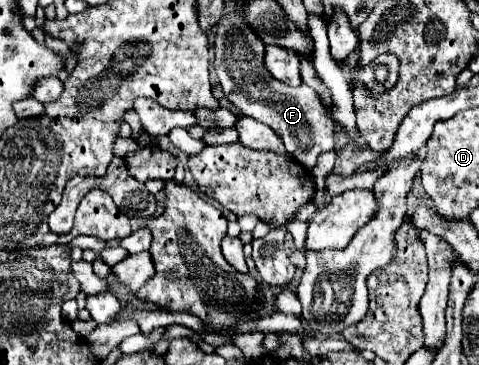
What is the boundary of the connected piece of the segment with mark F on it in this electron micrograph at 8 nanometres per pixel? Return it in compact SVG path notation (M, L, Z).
M233 18L233 22L219 22L215 28L215 70L219 76L219 84L227 96L227 100L241 112L247 114L269 128L283 140L287 152L303 164L307 170L313 170L317 164L317 156L321 152L329 152L335 146L333 138L333 120L329 112L323 108L315 90L307 84L291 88L279 80L275 80L263 66L263 42L257 34L241 20Z

